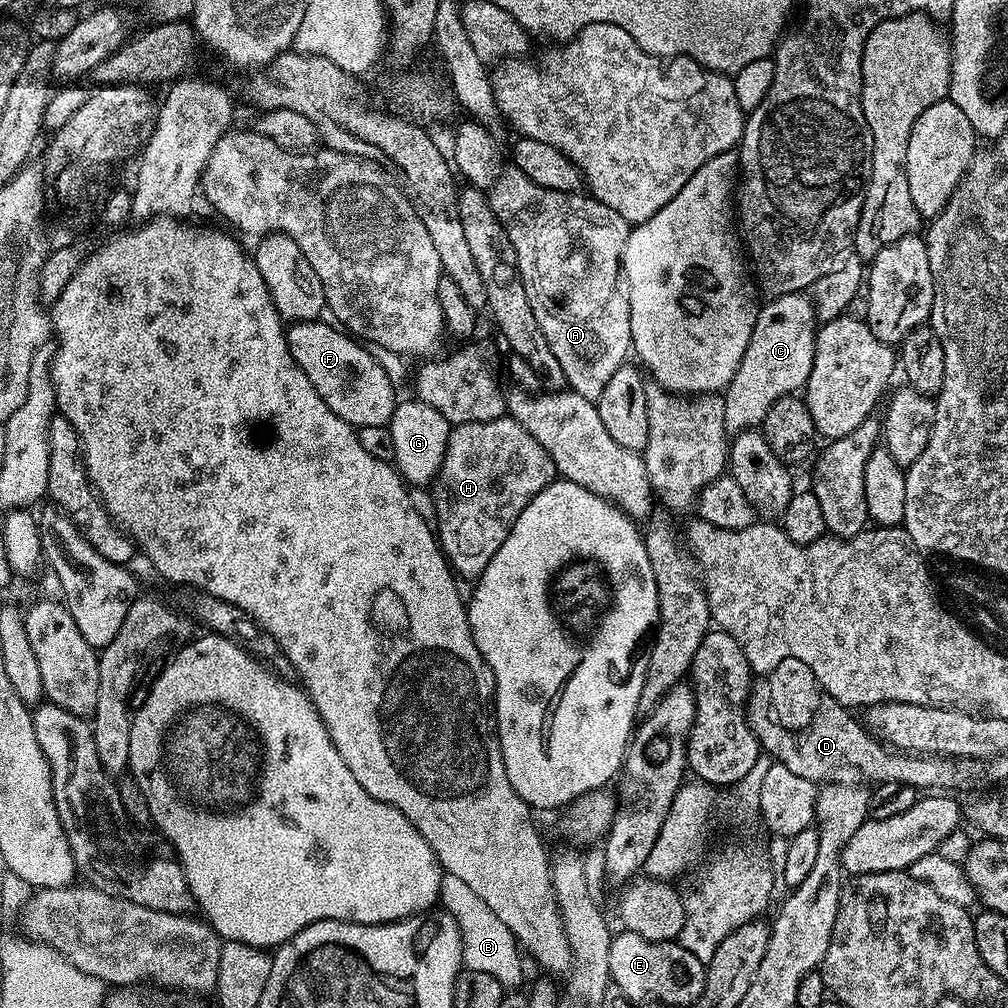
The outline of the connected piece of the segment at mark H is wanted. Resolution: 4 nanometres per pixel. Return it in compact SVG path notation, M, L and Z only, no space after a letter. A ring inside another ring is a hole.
M507 414L501 416L498 420L491 420L490 422L457 424L449 431L446 454L442 458L440 472L436 475L436 479L431 485L430 491L432 491L432 508L436 511L434 531L439 539L440 548L444 552L444 557L448 560L449 568L452 569L453 573L455 573L461 581L468 580L468 582L474 582L480 577L482 570L486 570L486 566L490 566L490 558L494 558L494 554L498 554L498 546L502 546L502 542L506 542L506 534L510 534L514 522L518 522L518 514L522 514L522 510L526 510L526 506L529 502L534 499L547 484L552 483L556 475L557 471L554 462L550 458L550 454L546 454L546 450L542 450L538 438L534 438L534 434L527 432L517 420L512 419L512 417Z

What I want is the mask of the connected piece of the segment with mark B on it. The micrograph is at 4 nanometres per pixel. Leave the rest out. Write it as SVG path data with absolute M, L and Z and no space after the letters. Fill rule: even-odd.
M444 872L440 877L439 903L443 911L449 912L454 922L458 922L464 955L463 967L467 970L478 970L482 974L490 974L505 986L519 985L516 983L520 980L522 949L517 944L514 934L506 926L506 922L502 922L502 918L498 918L498 914L494 914L494 910L490 910L490 906L486 906L486 902L482 902L482 898L478 898L478 894L470 890L470 886L466 886L466 882L454 878L454 874L449 872Z

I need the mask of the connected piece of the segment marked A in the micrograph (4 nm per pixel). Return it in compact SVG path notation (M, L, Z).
M515 166L505 167L492 183L492 187L487 189L486 195L490 202L490 210L494 210L498 222L502 222L506 234L510 234L510 242L514 242L514 254L518 258L518 270L526 286L526 298L530 298L530 310L534 310L534 318L538 318L538 326L542 326L542 334L546 334L546 346L550 346L554 358L558 358L558 366L562 366L562 374L566 374L567 387L571 391L582 394L582 398L596 401L602 394L602 390L606 390L606 382L610 382L614 370L622 367L633 351L630 334L630 302L627 291L622 290L622 257L628 241L629 224L624 221L622 214L614 214L610 206L593 200L591 195L546 190L546 186L538 186L538 182L530 182L530 178L526 178L526 174L522 174Z

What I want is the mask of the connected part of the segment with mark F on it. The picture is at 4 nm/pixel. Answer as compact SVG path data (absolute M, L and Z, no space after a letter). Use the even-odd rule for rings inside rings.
M323 319L307 320L287 329L288 349L294 362L298 362L302 374L310 378L310 386L318 390L322 402L326 402L338 418L357 430L362 426L388 425L392 421L398 395L392 389L387 370L367 352L369 349L359 339L331 323L324 323Z

